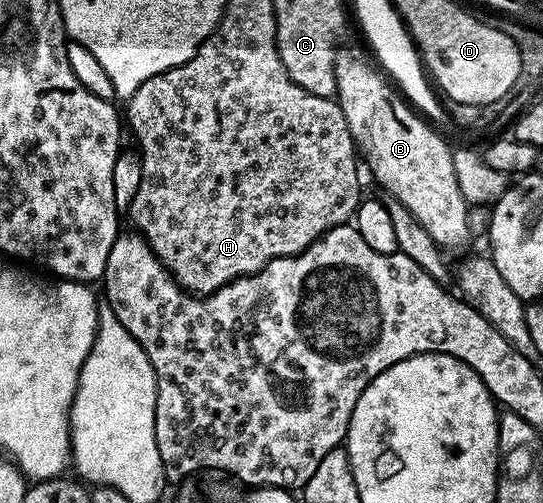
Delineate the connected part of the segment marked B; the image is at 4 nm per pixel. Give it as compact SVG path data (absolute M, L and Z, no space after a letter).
M336 53L335 98L341 112L345 112L345 124L349 124L349 132L353 136L366 169L367 166L371 169L372 176L388 190L386 193L390 197L405 204L405 208L409 208L409 212L413 212L413 216L417 216L421 228L425 228L425 232L429 232L429 236L440 248L465 245L471 238L467 223L469 203L461 196L461 188L457 188L457 176L453 172L452 147L447 147L446 140L434 130L436 127L424 121L400 97L396 87L378 69L375 70L370 70L361 59L354 58L351 54Z

